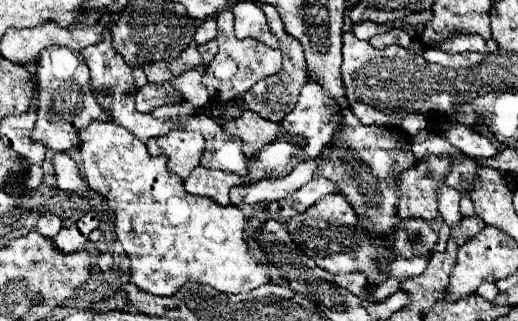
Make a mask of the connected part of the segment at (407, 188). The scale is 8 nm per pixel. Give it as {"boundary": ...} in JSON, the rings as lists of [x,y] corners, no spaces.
{"boundary":[[[424,156],[416,162],[416,166],[404,170],[404,174],[396,180],[396,190],[400,190],[400,202],[398,202],[398,210],[396,214],[400,214],[400,218],[410,218],[410,216],[422,216],[426,220],[434,220],[432,228],[438,234],[438,244],[434,246],[434,252],[444,252],[446,250],[446,242],[450,236],[450,226],[438,216],[438,206],[436,206],[436,198],[440,192],[440,186],[446,186],[446,176],[452,170],[452,156]]]}

